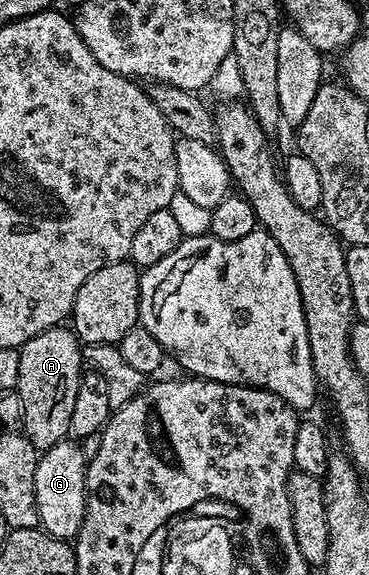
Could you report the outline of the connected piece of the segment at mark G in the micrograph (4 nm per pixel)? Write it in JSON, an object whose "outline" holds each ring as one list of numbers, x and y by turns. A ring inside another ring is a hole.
{"outline":[[67,439,56,443,39,456,36,467,36,511,39,526,54,537,73,539,77,537,80,527,84,523,86,514,86,467,88,458,82,454,81,444]]}

